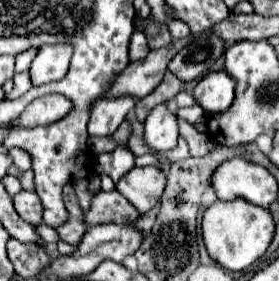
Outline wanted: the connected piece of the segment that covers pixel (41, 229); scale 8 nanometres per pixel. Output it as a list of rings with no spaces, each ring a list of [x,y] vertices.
[[[41,223],[41,225],[37,225],[36,231],[44,243],[57,243],[60,240],[56,230],[52,227],[47,226],[44,223]]]

